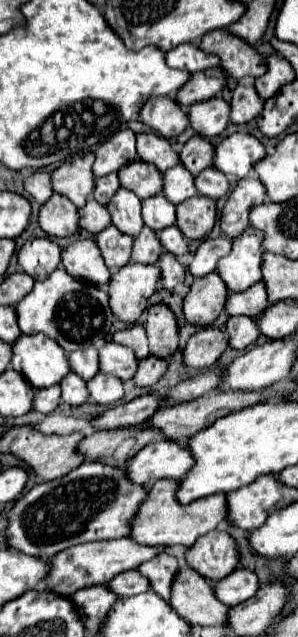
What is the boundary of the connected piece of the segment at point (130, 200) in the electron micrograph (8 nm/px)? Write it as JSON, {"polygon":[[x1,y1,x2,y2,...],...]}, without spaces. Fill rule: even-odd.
{"polygon":[[120,188,116,192,116,198,112,198,112,202,106,206,112,216,112,224,120,228,124,234,130,234,132,238,136,238,144,226,140,218,140,204,142,202,136,194]]}

